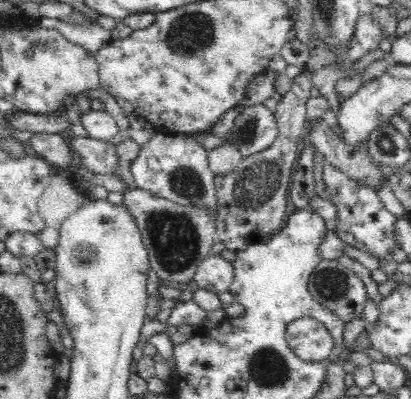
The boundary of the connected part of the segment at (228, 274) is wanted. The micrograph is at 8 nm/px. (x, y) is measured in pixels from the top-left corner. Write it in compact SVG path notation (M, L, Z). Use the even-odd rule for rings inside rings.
M211 254L199 264L194 280L201 289L216 294L227 291L234 282L234 265L221 254Z

